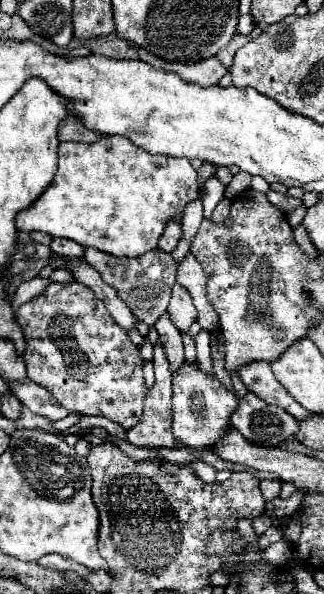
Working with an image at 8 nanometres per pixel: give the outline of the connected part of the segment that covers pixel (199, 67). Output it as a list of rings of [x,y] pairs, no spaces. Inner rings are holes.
[[[132,46],[132,48],[138,52],[140,60],[148,60],[150,66],[174,72],[174,74],[182,76],[182,80],[194,82],[194,84],[200,84],[200,86],[218,84],[218,80],[228,72],[216,58],[206,58],[206,60],[200,60],[200,62],[194,62],[194,64],[184,64],[184,62],[162,60],[162,58],[150,54],[148,50],[144,50],[142,46]]]

